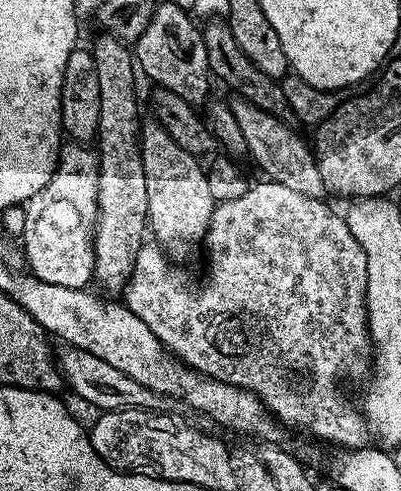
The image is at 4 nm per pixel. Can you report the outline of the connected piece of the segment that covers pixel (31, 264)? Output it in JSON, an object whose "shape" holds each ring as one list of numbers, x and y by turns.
{"shape":[[68,144,60,151,60,161,55,174,24,206,25,230,22,235,24,254,28,257,27,269,48,284,70,289,85,289,94,278,96,257,92,251,94,233,94,215,98,200,98,175,100,163,95,149,84,144]]}

